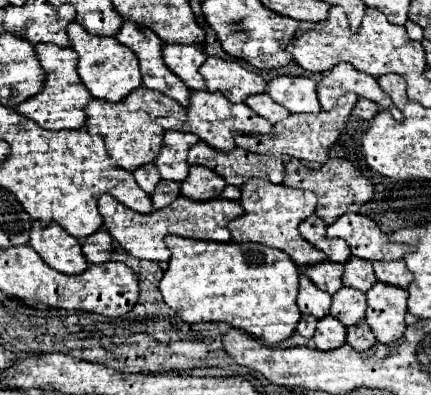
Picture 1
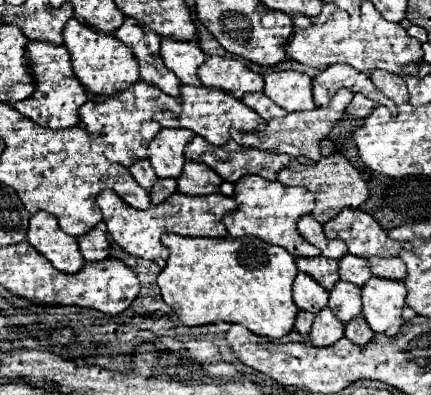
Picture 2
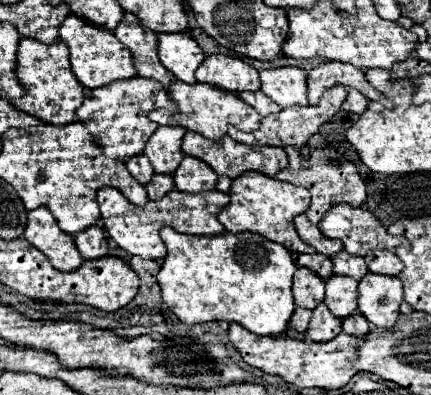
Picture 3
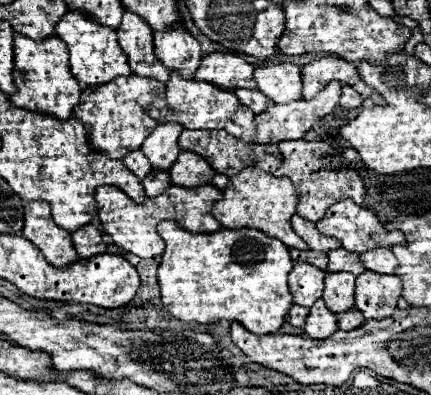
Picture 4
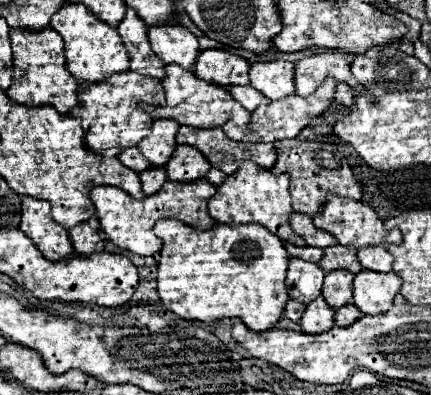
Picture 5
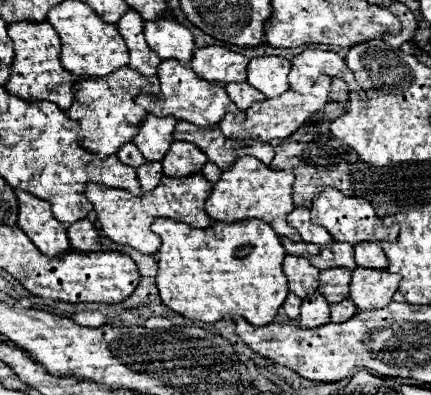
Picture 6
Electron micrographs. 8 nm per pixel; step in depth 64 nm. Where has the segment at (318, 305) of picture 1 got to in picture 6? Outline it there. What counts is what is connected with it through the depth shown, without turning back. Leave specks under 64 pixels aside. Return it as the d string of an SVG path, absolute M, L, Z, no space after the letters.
M286 256L284 258L284 274L288 278L290 292L300 298L306 298L318 290L318 268L314 268L308 260L300 256Z

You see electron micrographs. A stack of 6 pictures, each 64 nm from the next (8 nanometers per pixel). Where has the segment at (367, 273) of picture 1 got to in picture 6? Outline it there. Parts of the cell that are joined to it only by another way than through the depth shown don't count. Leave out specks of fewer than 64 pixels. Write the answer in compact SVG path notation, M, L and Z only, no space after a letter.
M334 240L334 244L326 244L324 248L320 248L320 252L312 256L310 264L316 266L318 270L334 268L334 266L344 266L348 270L354 270L356 262L354 262L352 244L340 244Z

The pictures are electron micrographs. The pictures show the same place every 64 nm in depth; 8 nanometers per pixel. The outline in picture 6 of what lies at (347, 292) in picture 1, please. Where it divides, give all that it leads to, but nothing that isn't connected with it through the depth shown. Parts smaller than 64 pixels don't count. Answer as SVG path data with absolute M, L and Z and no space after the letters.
M326 268L326 270L320 270L318 292L324 294L324 298L330 304L336 304L336 302L340 302L342 298L348 296L350 278L352 278L352 272L348 272L346 268Z

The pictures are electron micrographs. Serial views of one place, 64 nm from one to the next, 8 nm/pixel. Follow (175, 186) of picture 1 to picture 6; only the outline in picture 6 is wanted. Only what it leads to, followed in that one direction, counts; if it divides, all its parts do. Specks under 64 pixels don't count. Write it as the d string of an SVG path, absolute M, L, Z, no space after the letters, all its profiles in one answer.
M146 160L140 168L136 168L136 172L138 172L138 182L142 186L142 192L150 192L158 186L162 178L162 164Z

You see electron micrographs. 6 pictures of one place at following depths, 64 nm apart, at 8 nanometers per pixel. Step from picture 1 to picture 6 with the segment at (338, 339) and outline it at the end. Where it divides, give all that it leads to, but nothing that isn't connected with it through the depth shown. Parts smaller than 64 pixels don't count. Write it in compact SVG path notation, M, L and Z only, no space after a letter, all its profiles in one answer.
M314 292L308 296L308 300L302 300L300 306L300 318L298 324L304 328L316 328L330 322L330 304L324 300L320 292Z

